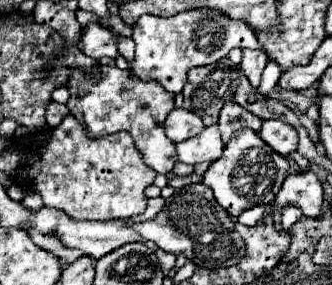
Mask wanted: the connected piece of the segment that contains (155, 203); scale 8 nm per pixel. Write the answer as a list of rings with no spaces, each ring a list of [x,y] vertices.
[[[160,196],[160,198],[148,198],[148,208],[146,208],[146,212],[140,214],[140,216],[136,216],[136,218],[132,218],[132,220],[134,220],[134,222],[150,220],[150,218],[154,218],[154,216],[162,210],[162,206],[164,206],[164,198],[162,198],[162,196]]]

